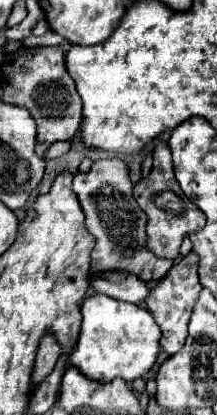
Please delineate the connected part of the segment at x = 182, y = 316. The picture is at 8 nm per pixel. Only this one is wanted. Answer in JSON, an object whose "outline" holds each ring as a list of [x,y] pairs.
{"outline":[[[191,252],[189,256],[185,256],[179,264],[175,264],[165,280],[159,280],[155,288],[151,288],[149,296],[145,298],[147,302],[147,310],[153,314],[155,322],[159,324],[161,328],[161,350],[165,350],[169,356],[179,352],[181,346],[185,344],[185,338],[187,338],[187,324],[189,324],[189,318],[191,318],[191,312],[193,312],[193,306],[201,294],[201,284],[199,284],[199,278],[197,278],[197,264],[199,264],[199,258],[195,252]]]}

